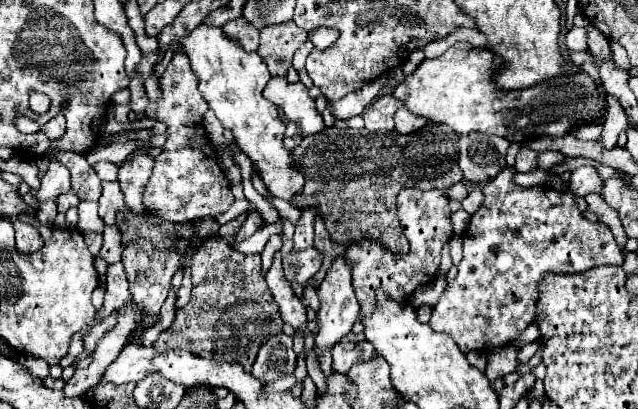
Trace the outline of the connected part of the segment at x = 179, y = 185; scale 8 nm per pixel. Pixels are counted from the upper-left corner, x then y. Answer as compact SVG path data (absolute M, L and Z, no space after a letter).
M181 52L173 54L159 84L163 90L163 100L149 102L145 114L163 120L167 124L169 138L163 146L163 154L157 156L157 164L145 186L143 204L149 212L171 222L191 222L201 216L217 216L233 204L233 194L217 164L215 148L211 146L211 140L207 140L201 124L207 102L197 90L197 78L193 78L189 58L185 58Z

